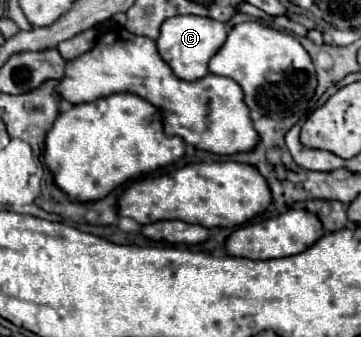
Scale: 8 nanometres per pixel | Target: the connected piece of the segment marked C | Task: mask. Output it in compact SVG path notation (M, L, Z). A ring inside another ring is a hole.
M174 16L168 18L160 28L160 38L156 40L160 56L168 62L174 74L182 80L198 80L208 74L210 58L222 48L228 38L228 28L222 22L202 16Z

